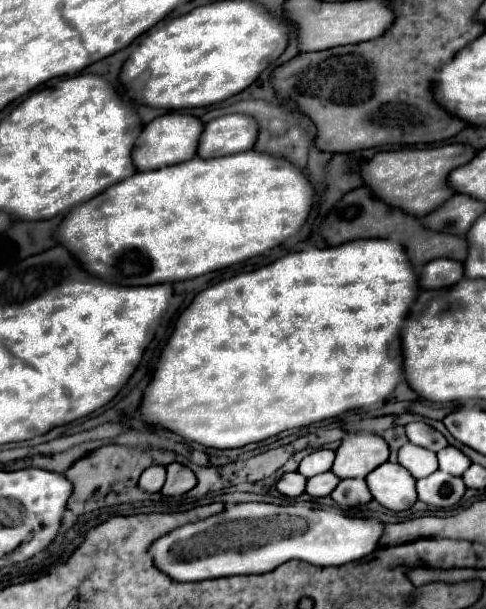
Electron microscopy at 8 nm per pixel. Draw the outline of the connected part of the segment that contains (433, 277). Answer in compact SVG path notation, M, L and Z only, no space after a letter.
M434 259L426 263L418 275L418 285L426 289L442 289L458 283L464 277L464 267L452 259Z

